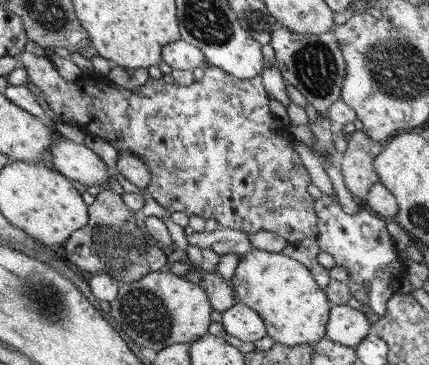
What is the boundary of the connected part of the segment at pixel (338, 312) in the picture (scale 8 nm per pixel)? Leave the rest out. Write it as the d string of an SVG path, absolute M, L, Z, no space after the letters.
M348 304L332 306L328 338L355 348L370 333L371 325L364 311L356 310Z

